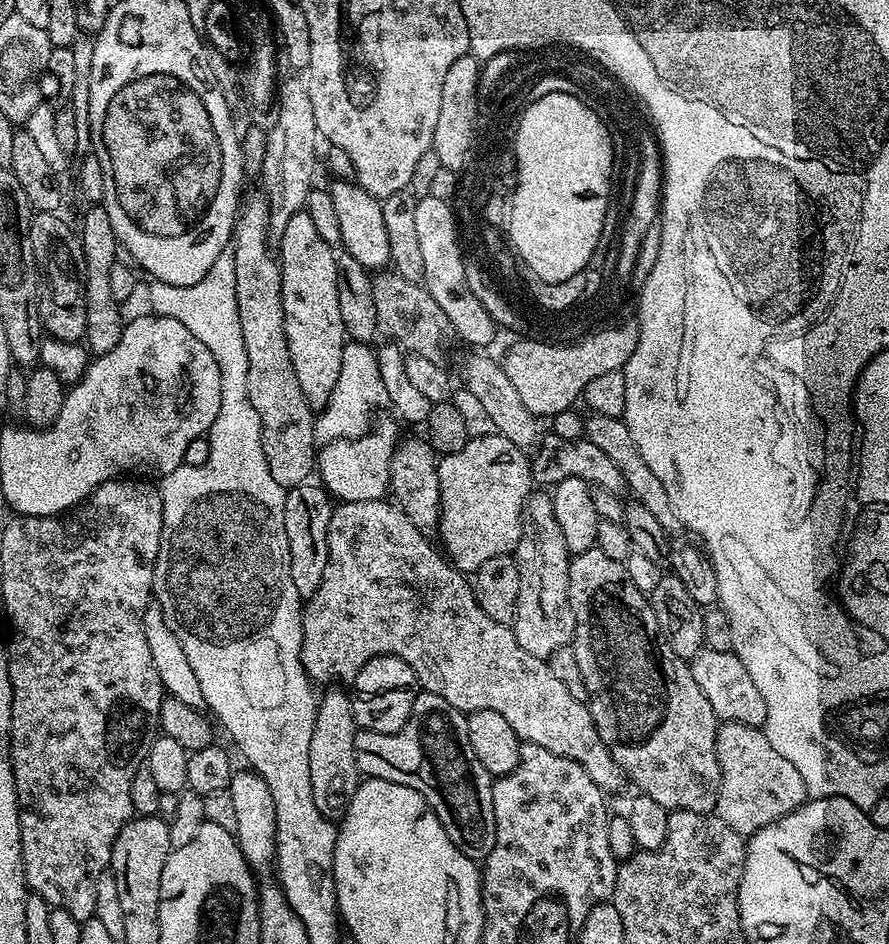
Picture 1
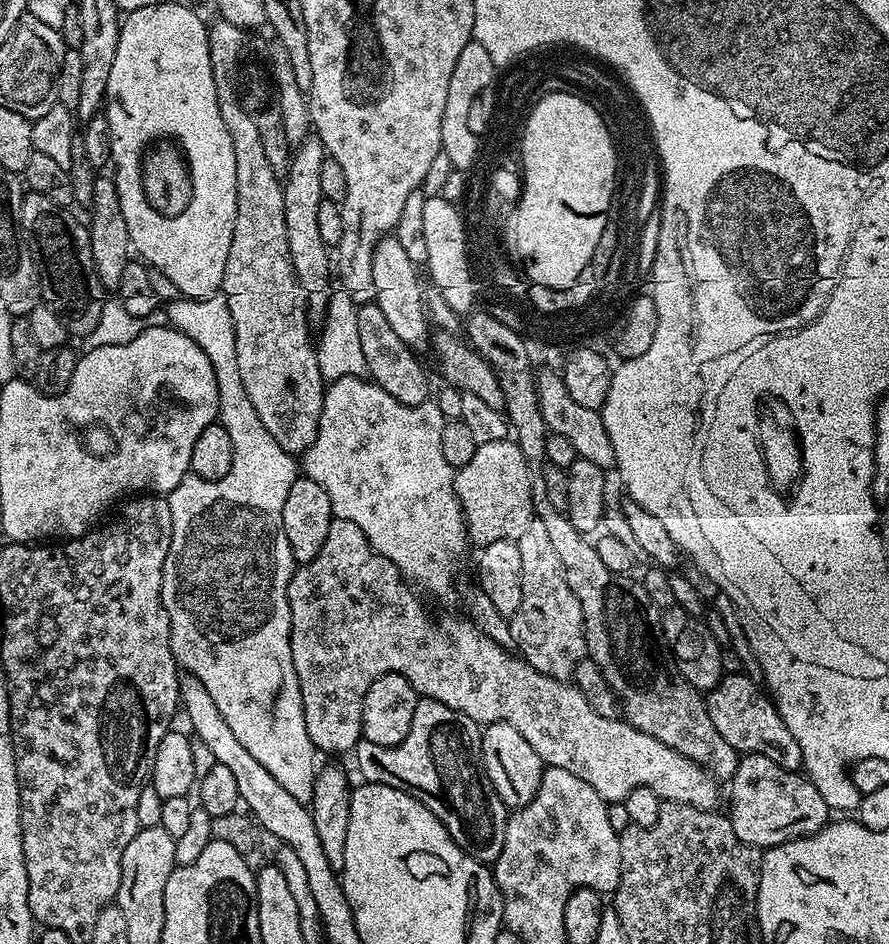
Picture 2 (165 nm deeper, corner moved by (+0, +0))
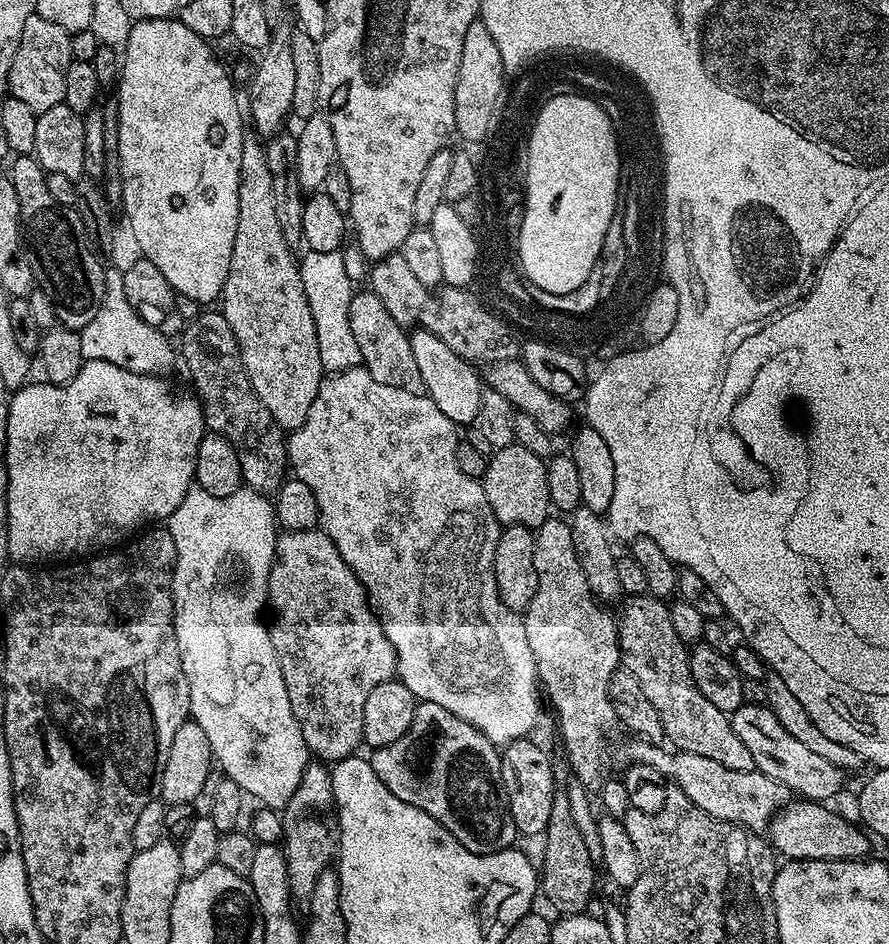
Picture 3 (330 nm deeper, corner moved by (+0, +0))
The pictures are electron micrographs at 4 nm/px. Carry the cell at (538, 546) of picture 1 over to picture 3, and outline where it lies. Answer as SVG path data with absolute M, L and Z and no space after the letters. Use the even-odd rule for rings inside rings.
M552 514L542 526L535 529L534 570L538 574L538 590L522 615L526 626L526 638L530 642L530 654L534 654L536 678L543 695L552 703L556 720L560 723L560 736L568 751L568 762L572 766L574 779L586 790L599 789L602 783L600 771L604 768L604 739L618 721L614 706L608 697L610 678L620 663L620 639L616 620L603 612L601 601L592 595L590 582L582 574L582 562L578 562L578 550L574 550L574 534L570 534L568 520Z

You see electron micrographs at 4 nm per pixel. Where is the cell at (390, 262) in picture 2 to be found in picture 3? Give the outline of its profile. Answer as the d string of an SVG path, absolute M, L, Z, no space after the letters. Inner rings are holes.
M416 328L408 337L410 350L414 350L414 359L418 365L418 371L422 373L422 382L424 390L428 397L454 422L457 426L475 425L478 406L480 405L480 390L482 387L482 376L475 372L469 361L464 360L438 334L428 332L425 328ZM473 368L473 369L472 369Z

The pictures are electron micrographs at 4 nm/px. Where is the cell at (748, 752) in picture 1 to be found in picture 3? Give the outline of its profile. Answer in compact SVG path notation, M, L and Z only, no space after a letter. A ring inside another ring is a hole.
M796 798L785 804L773 816L771 824L766 829L766 836L771 847L781 857L784 855L784 858L788 860L865 859L871 853L868 851L871 850L873 844L869 833L855 823L852 825L846 817L839 816L828 808L831 807L827 803L803 798Z

